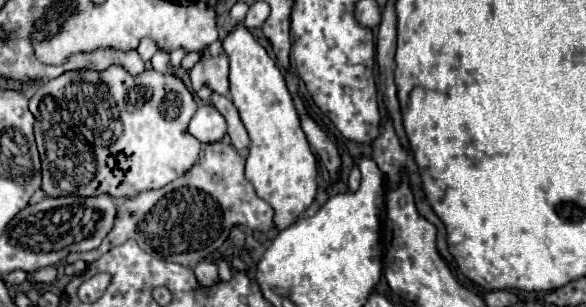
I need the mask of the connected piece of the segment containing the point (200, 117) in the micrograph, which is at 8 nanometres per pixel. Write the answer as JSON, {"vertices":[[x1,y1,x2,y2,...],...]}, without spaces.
{"vertices":[[203,104,197,114,191,118,189,122,189,132,205,144,211,142,219,142,225,132,227,132,227,122,225,118,217,112,217,108,213,104]]}

